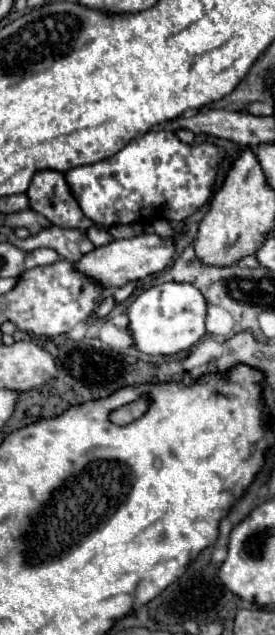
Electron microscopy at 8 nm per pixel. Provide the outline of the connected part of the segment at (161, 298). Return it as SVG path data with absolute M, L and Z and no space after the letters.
M165 282L141 292L127 308L133 346L151 356L171 356L191 348L205 334L205 298L191 284Z

